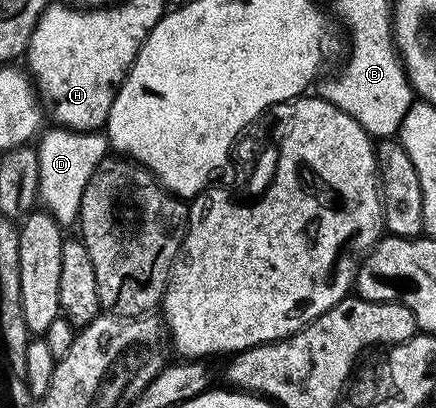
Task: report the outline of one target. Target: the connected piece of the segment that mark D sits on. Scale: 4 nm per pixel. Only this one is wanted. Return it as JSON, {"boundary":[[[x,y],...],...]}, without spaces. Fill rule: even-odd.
{"boundary":[[[52,127],[46,129],[38,139],[36,152],[39,160],[39,193],[42,207],[53,214],[64,228],[78,221],[81,196],[89,178],[96,172],[100,162],[109,152],[106,135],[98,132],[74,132],[71,129]]]}

